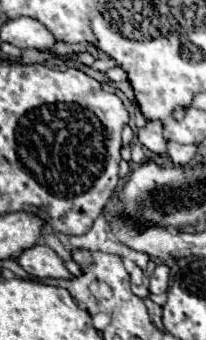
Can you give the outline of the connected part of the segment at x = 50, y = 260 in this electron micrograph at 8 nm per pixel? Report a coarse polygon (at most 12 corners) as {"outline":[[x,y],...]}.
{"outline":[[35,245],[17,263],[37,279],[73,279],[65,261]]}

